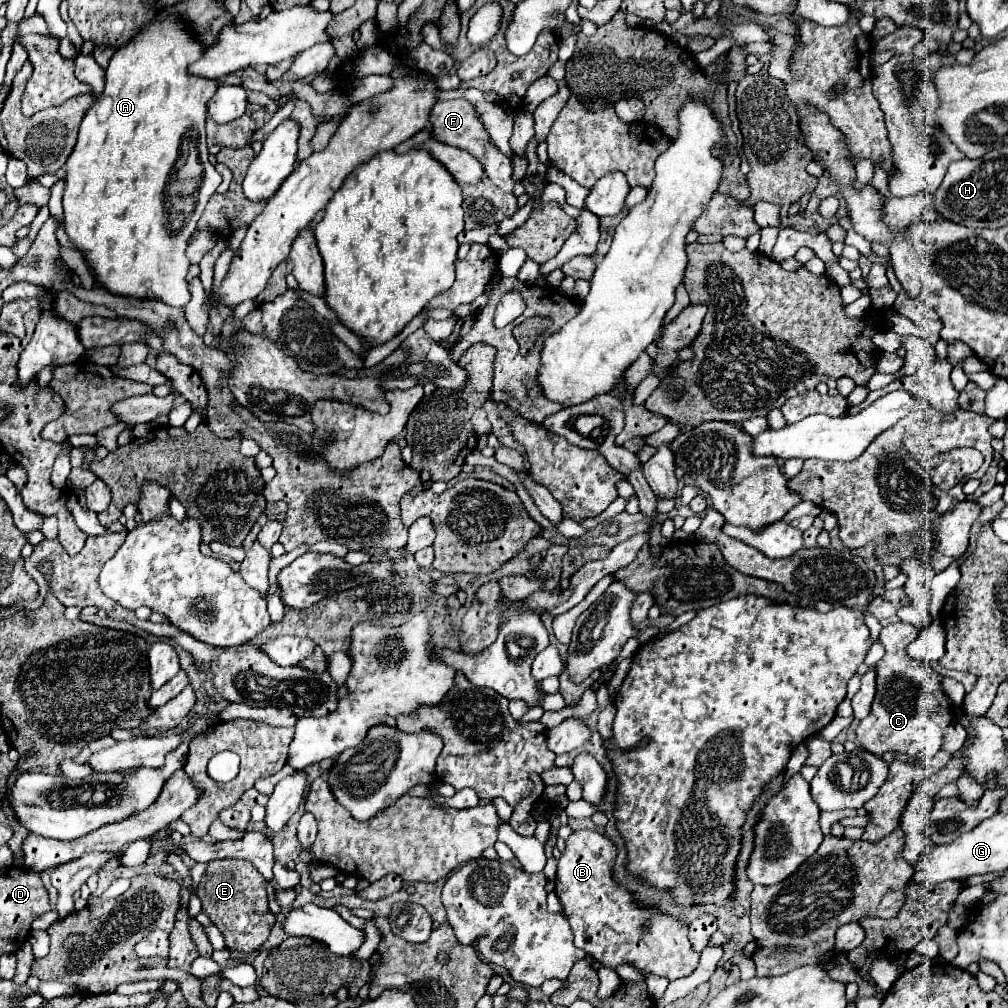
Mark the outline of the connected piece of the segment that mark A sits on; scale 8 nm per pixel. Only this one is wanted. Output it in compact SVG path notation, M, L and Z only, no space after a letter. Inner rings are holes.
M178 17L148 23L132 43L114 53L106 69L104 93L84 115L78 143L66 161L68 175L64 187L64 231L72 247L82 253L86 265L92 269L96 283L112 295L154 299L178 308L190 301L186 283L190 267L186 257L188 241L198 227L208 199L222 183L220 173L208 161L204 129L206 101L216 93L218 81L188 73L188 65L200 57L204 47L184 27L186 23ZM178 157L180 167L174 167ZM174 181L180 191L170 191ZM186 181L188 193L192 193L188 199L182 197Z

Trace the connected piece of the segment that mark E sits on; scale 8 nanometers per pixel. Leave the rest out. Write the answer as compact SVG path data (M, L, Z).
M225 858L220 861L208 861L206 873L202 875L196 895L202 901L202 911L208 919L222 931L226 947L238 953L254 953L270 935L276 917L268 909L266 899L268 881L260 871L243 859Z

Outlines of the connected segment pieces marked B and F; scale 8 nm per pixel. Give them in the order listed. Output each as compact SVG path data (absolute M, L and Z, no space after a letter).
M580 829L580 831L574 831L574 833L566 839L566 849L564 849L564 853L558 857L556 895L558 895L558 899L562 901L562 913L566 915L566 919L568 919L570 925L572 925L576 947L578 947L578 949L584 949L588 955L592 955L596 961L600 961L604 967L610 967L610 969L614 969L614 967L618 967L618 965L624 965L624 963L632 963L636 969L640 969L640 971L650 971L650 973L654 973L654 975L666 977L668 981L676 981L676 979L680 979L680 977L688 977L688 975L696 969L698 957L700 957L700 955L698 955L696 951L692 951L692 947L690 947L688 927L686 927L684 923L672 919L672 917L662 915L658 909L640 909L640 907L632 901L632 895L630 895L626 889L622 889L622 887L618 887L618 885L614 883L614 879L612 879L612 861L614 861L614 857L616 857L616 847L614 847L602 833L598 833L598 831L594 831L594 829Z
M466 99L438 101L432 107L428 121L432 125L432 135L438 141L466 149L474 157L482 159L484 143L490 141L490 137Z

